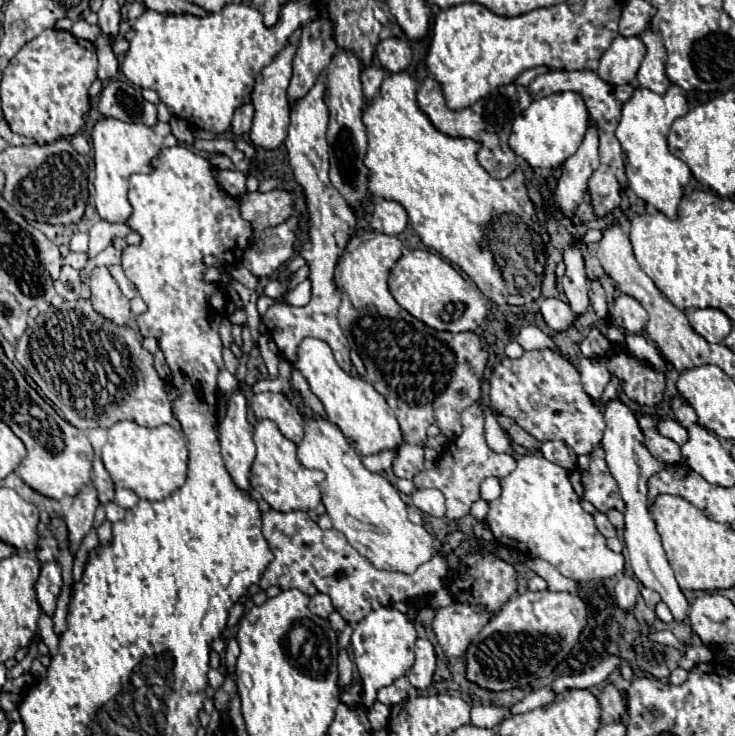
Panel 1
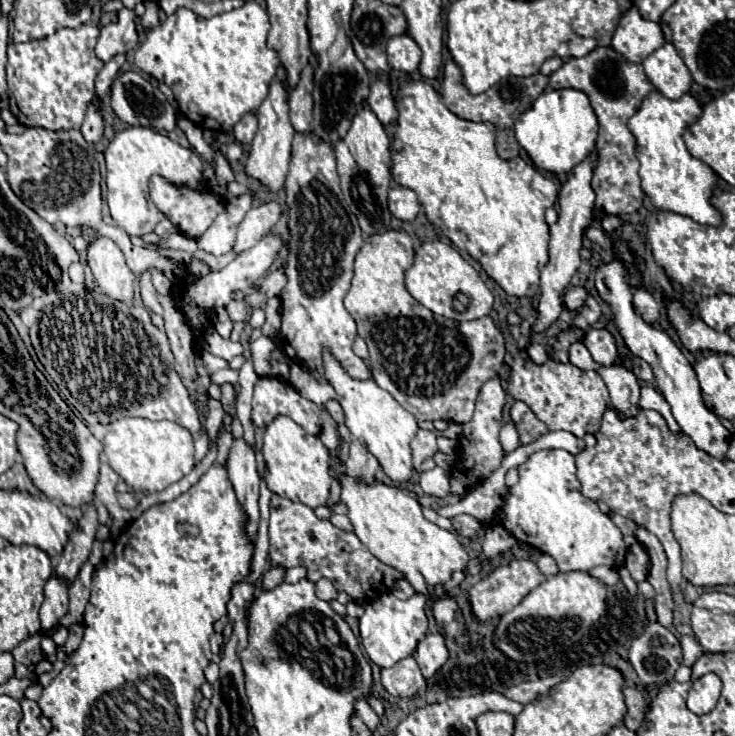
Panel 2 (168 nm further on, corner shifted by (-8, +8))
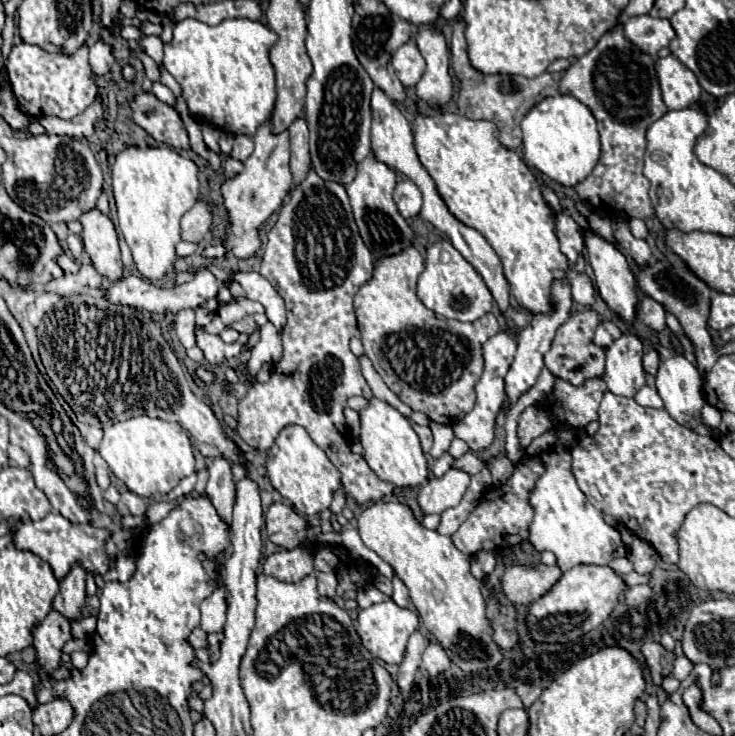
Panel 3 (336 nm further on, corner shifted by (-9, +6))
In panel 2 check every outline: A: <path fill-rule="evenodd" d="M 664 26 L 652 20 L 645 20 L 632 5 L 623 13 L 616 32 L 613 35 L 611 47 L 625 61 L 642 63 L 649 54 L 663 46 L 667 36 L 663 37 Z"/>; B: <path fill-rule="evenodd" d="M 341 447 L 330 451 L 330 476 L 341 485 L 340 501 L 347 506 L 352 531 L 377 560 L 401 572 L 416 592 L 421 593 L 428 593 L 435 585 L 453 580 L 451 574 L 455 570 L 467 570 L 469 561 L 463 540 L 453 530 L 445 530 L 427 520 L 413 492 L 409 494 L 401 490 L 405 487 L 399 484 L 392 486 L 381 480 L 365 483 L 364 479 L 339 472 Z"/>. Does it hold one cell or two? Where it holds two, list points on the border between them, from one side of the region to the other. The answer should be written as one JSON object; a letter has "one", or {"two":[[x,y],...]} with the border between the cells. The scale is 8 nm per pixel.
{"A":"one","B":"one"}

